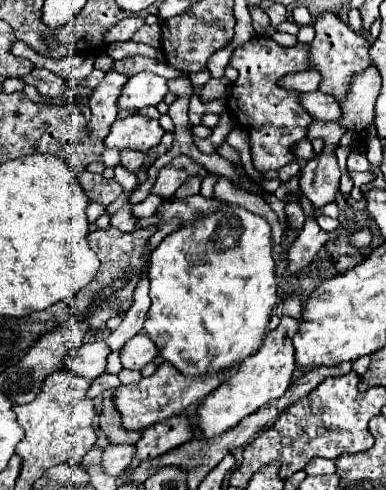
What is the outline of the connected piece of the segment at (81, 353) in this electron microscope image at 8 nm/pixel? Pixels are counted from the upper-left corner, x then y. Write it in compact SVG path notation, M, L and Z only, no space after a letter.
M102 340L86 342L64 358L64 368L76 372L78 376L84 376L86 380L94 380L104 372L108 354L110 348Z

